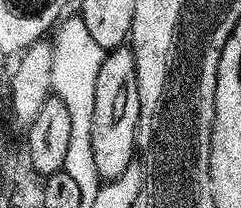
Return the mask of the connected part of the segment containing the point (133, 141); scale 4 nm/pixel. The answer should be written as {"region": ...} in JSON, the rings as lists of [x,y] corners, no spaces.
{"region":[[[130,47],[111,49],[96,79],[96,107],[92,107],[92,155],[103,182],[115,181],[134,162],[140,123],[140,95],[136,79],[136,59]]]}

